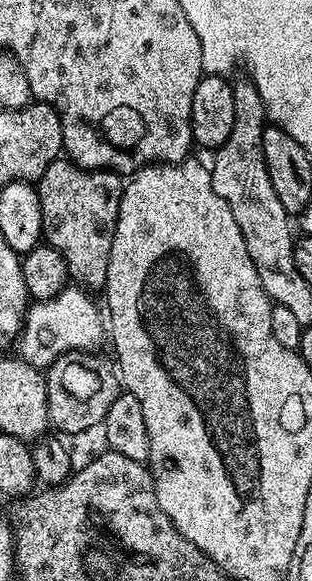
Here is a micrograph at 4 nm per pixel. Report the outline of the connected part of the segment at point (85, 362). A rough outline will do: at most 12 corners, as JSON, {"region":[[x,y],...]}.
{"region":[[93,350],[44,373],[50,425],[66,437],[101,426],[123,385]]}

